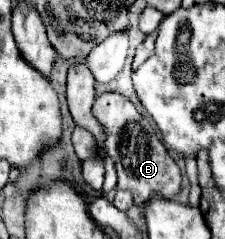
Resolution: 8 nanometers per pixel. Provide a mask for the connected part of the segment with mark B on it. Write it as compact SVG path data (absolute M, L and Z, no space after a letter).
M118 92L100 94L94 102L94 116L106 128L106 152L116 162L118 188L130 190L134 196L134 204L142 206L152 192L158 192L164 198L174 198L180 192L180 168L152 130L150 120L144 118L126 96Z

